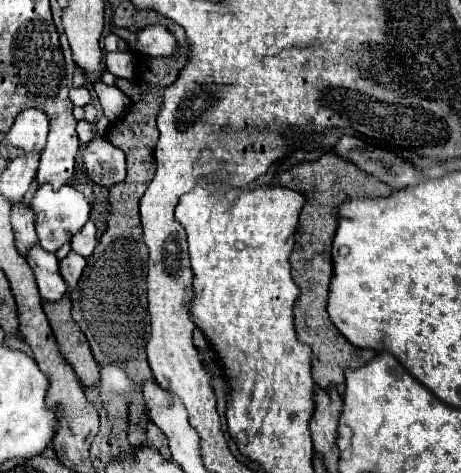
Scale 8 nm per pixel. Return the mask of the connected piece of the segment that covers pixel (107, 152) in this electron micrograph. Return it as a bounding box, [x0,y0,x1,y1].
[83,137,125,187]

